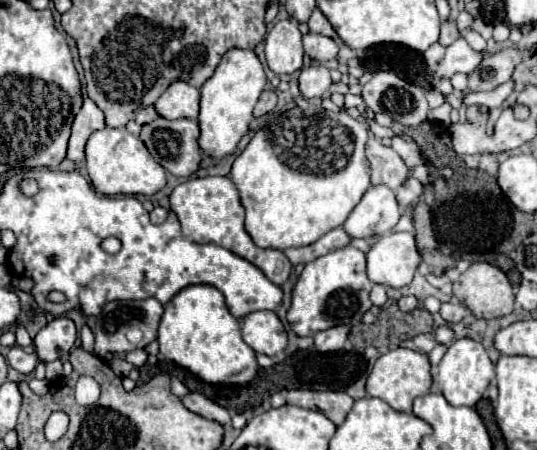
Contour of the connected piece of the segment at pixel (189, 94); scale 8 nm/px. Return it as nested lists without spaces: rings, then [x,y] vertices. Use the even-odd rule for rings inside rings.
[[[172,82],[170,88],[156,100],[154,108],[162,118],[178,120],[178,118],[198,118],[198,100],[200,90],[186,82]]]

